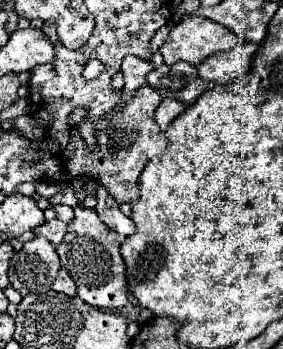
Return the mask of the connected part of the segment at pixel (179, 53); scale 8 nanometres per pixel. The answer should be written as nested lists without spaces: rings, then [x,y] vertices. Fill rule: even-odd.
[[[190,16],[170,30],[160,52],[164,62],[170,66],[180,60],[198,66],[208,56],[228,52],[242,42],[244,40],[238,38],[238,34],[234,34],[230,28],[224,28],[212,20]]]

